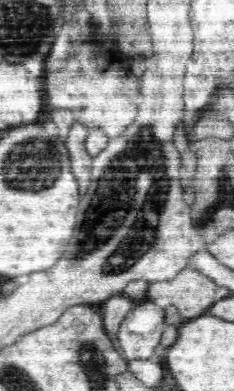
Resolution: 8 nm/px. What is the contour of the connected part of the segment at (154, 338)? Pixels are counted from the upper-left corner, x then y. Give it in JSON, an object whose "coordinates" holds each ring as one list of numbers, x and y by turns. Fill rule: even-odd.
{"coordinates":[[146,302,142,306,133,308,122,320,117,338,122,347,124,357,129,360,150,359,157,355,154,352,160,344,165,325,165,310,158,308,154,302]]}

